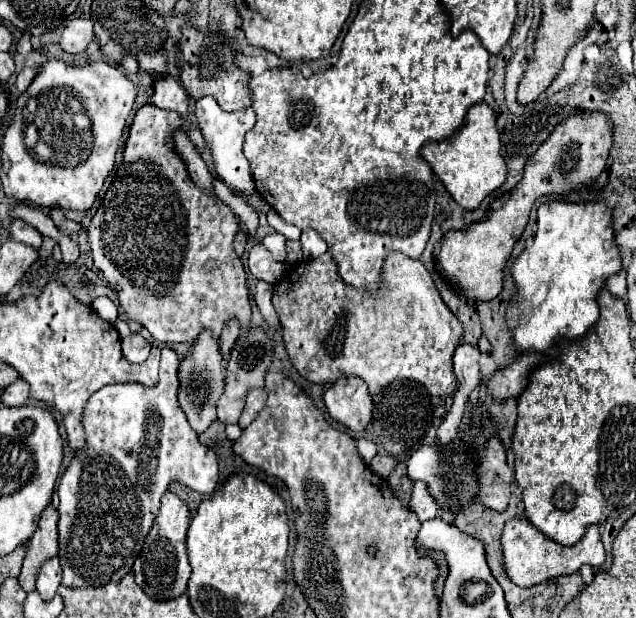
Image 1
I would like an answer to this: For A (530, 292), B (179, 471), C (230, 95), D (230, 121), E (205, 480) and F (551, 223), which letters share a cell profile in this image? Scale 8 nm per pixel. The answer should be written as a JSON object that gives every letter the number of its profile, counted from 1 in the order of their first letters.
{"A":1,"B":2,"C":3,"D":4,"E":2,"F":1}

